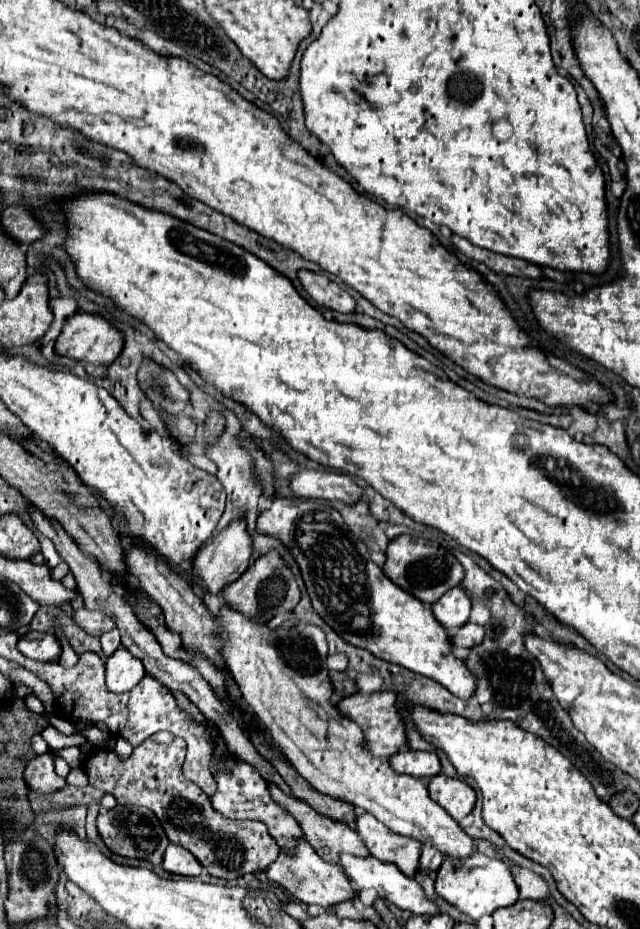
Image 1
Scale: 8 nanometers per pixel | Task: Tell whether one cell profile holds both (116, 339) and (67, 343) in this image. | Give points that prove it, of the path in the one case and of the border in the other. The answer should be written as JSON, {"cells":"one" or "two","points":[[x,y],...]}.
{"cells":"one","points":[[95,330],[68,343]]}

